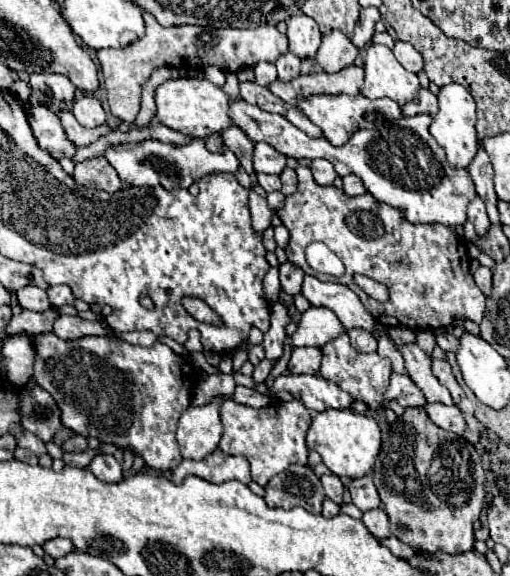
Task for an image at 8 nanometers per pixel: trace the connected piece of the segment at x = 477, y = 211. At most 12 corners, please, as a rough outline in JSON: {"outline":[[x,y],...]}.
{"outline":[[476,196],[468,206],[468,220],[478,236],[486,236],[490,220],[486,206]]}

